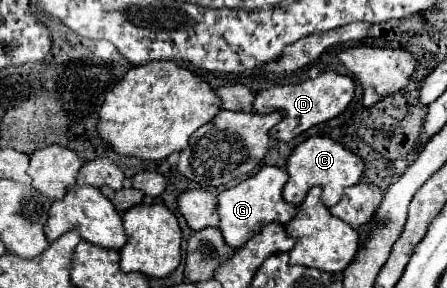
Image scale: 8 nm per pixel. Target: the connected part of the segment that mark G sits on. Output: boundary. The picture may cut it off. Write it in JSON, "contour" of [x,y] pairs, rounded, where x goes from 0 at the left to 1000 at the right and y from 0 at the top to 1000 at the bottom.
{"contour":[[[588,576],[570,611],[490,674],[490,708],[485,708],[485,736],[494,750],[490,792],[499,806],[503,840],[517,861],[539,861],[566,813],[584,806],[588,778],[606,778],[606,771],[642,778],[660,750],[664,736],[660,715],[629,688],[629,660],[638,632],[642,632],[642,597],[633,583]]]}

